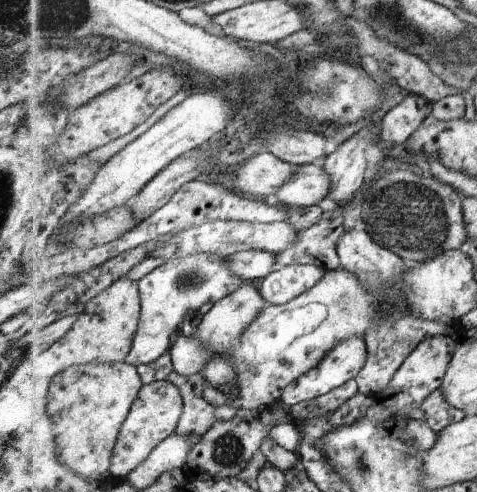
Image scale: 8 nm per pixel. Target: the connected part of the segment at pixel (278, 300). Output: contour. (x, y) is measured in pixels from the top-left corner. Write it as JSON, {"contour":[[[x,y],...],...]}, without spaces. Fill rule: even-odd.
{"contour":[[[313,264],[287,265],[273,271],[258,285],[269,304],[283,305],[311,290],[325,273],[321,267]]]}

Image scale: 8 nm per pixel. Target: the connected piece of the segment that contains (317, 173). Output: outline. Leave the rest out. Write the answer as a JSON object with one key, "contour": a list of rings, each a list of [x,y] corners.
{"contour":[[[304,164],[272,200],[287,207],[309,207],[329,198],[331,186],[333,182],[324,165]]]}

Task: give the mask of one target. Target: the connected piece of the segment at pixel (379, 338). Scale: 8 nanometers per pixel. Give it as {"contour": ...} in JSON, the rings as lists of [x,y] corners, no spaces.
{"contour":[[[403,309],[391,314],[388,319],[383,319],[383,322],[379,322],[375,328],[371,328],[365,337],[368,346],[367,362],[356,378],[360,385],[360,393],[371,397],[378,395],[381,390],[385,390],[405,360],[412,355],[412,352],[423,340],[444,334],[456,335],[457,332],[458,330],[453,331],[447,324],[417,318],[415,314]]]}

